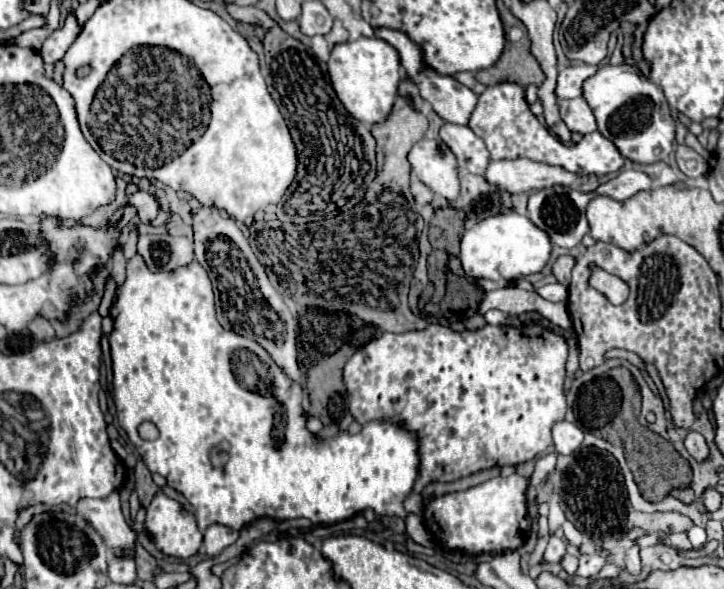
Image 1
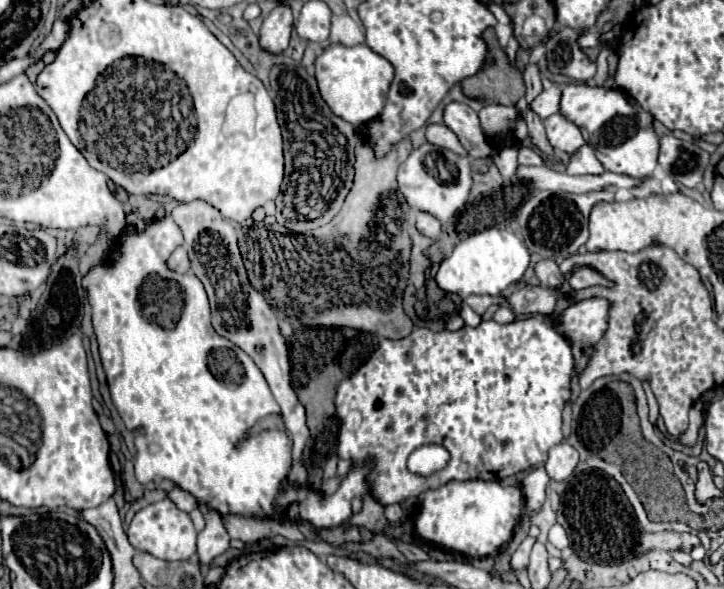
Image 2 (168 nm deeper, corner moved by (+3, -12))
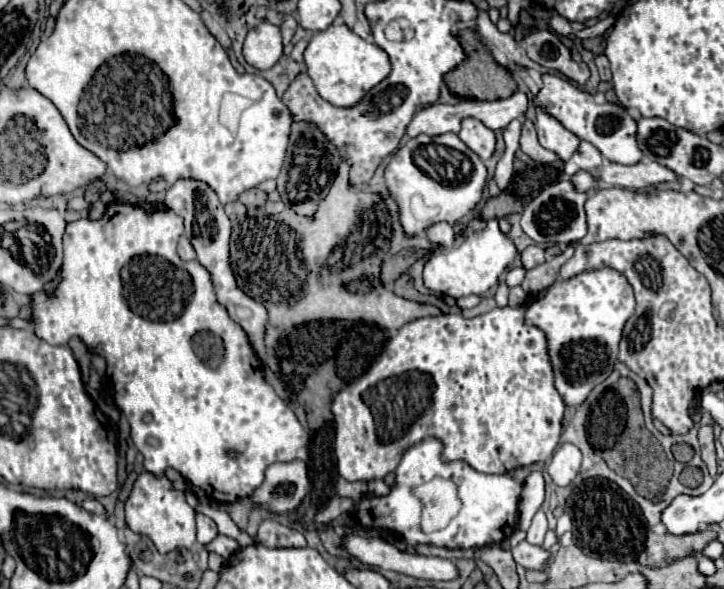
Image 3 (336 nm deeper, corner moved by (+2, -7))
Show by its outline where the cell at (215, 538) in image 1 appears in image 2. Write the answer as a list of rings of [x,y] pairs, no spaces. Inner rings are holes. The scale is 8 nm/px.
[[[199,506],[199,510],[205,516],[207,526],[203,532],[199,532],[197,538],[197,556],[203,564],[211,564],[217,556],[221,556],[227,548],[231,548],[231,536],[227,534],[221,516],[217,512],[211,512],[207,506]]]

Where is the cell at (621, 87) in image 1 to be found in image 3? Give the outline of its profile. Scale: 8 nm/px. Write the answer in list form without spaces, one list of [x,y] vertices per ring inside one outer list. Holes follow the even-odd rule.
[[[550,73],[542,75],[542,87],[534,97],[534,103],[542,107],[544,113],[558,119],[578,139],[592,143],[606,159],[622,165],[634,165],[642,159],[642,151],[636,147],[636,121],[628,115],[624,107],[614,103],[598,105],[592,95],[580,91],[568,79]]]

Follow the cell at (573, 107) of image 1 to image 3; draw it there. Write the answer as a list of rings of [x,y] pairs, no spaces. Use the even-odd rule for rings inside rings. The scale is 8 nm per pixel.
[[[536,107],[536,131],[540,123],[540,145],[560,157],[560,161],[568,161],[574,151],[580,145],[580,139],[562,127],[560,121],[556,121],[552,115],[544,113],[540,107]]]

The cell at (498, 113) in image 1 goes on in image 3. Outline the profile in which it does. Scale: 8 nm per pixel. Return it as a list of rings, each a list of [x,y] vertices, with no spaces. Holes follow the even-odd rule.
[[[582,141],[578,151],[572,155],[572,159],[566,163],[566,175],[574,175],[576,171],[594,171],[596,167],[600,167],[602,163],[602,155],[600,151],[588,143],[588,141]]]

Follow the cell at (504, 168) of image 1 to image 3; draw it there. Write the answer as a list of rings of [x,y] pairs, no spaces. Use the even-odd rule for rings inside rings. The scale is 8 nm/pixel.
[[[642,161],[636,165],[610,163],[606,167],[600,167],[596,177],[598,181],[604,181],[608,185],[618,185],[634,191],[642,191],[650,185],[678,179],[674,171],[670,171],[668,167],[660,167],[660,163],[652,163],[652,161]]]

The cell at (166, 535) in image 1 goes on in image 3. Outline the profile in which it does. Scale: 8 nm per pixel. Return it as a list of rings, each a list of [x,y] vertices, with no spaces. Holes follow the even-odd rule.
[[[142,471],[124,503],[126,507],[126,523],[134,533],[146,535],[156,543],[160,553],[168,553],[174,549],[192,549],[196,545],[196,511],[186,503],[182,491],[176,491],[166,475],[152,475]]]

